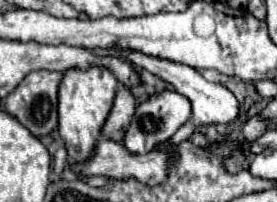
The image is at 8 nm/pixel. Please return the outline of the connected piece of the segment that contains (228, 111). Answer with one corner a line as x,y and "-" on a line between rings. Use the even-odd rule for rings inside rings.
121,51
121,53
127,55
129,61
133,61
133,63
137,63
137,65
145,67
147,71
151,71
153,75
157,75
157,77
169,81
169,83
177,89
177,93
185,95
185,97
191,101
193,119
189,119
189,121
169,139
169,145
179,145
181,141
189,139
191,133
193,133
193,129
195,129
197,125
205,125
205,123
229,123
229,121
233,121
233,119
237,117
237,113
239,113
239,103
237,103
235,95
233,95
229,89
225,89
223,85
211,83
211,81
203,79
197,69
193,69
193,67
189,67
189,65
181,65
181,63
167,61
167,59
149,57
149,55
143,55
143,53
137,53
137,51

